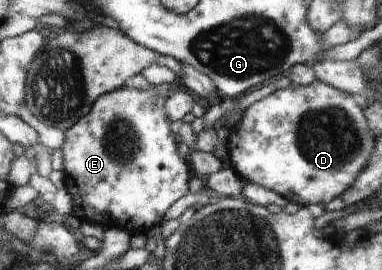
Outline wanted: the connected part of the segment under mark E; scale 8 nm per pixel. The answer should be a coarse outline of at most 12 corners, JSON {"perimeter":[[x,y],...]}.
{"perimeter":[[154,87],[100,95],[65,130],[81,222],[145,234],[188,194]]}

